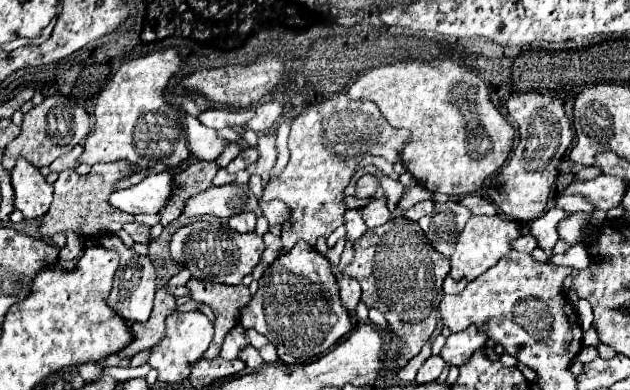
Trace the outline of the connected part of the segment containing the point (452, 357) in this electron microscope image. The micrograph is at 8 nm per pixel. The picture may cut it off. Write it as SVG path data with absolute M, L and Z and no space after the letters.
M469 327L461 333L447 337L445 347L441 349L441 357L445 359L447 365L461 367L461 363L465 363L479 347L483 347L485 341L487 337L481 331L475 331L475 327Z

